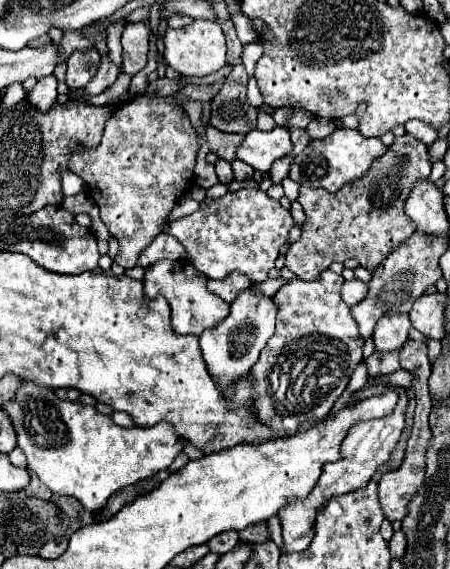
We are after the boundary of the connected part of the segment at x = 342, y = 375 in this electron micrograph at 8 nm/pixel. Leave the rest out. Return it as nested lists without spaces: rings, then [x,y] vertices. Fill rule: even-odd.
[[[326,269],[322,277],[314,281],[304,281],[296,277],[274,295],[278,307],[276,333],[266,343],[260,353],[260,359],[250,371],[256,379],[254,409],[264,425],[270,425],[272,429],[284,429],[284,433],[294,435],[302,423],[322,421],[330,413],[334,401],[346,389],[350,373],[354,369],[354,361],[356,365],[362,361],[362,341],[358,323],[352,319],[350,307],[340,297],[342,283],[342,275],[336,275],[334,271]],[[278,355],[288,355],[290,359],[290,377],[286,389],[286,409],[290,411],[284,415],[276,411],[276,401],[272,399],[272,387],[268,379],[272,367],[278,365]]]

